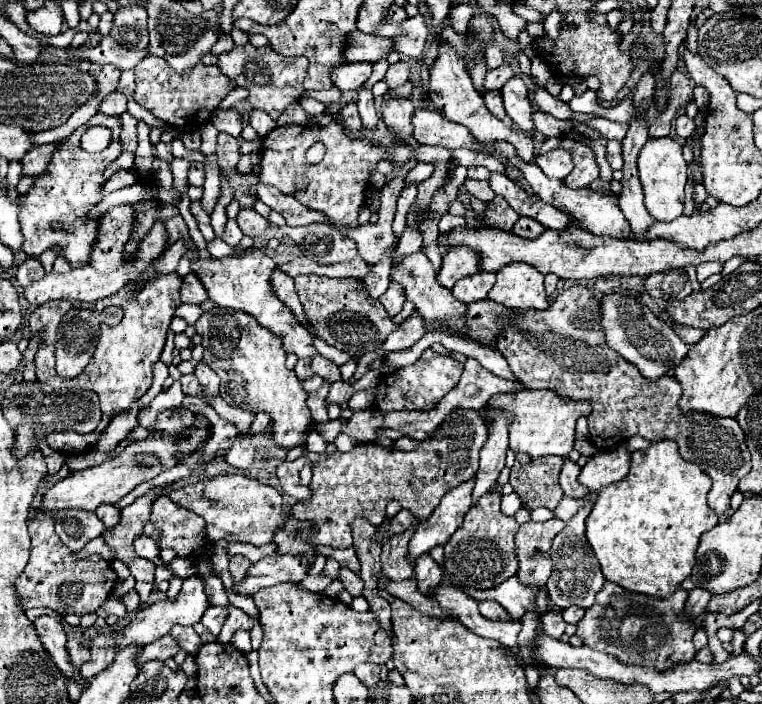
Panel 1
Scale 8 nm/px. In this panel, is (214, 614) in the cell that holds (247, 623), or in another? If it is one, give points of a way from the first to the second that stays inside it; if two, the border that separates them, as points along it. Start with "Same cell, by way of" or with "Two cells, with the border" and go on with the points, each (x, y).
Two cells, with the border (214, 638), (216, 638), (221, 633), (224, 621), (227, 619), (228, 616), (229, 608)

